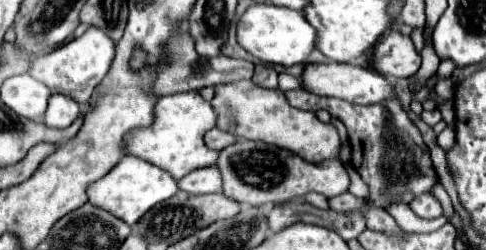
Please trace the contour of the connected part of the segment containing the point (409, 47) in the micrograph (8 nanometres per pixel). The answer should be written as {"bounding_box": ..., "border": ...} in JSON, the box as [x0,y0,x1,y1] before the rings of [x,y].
{"bounding_box":[365,31,421,79],"border":[[[391,31],[389,35],[385,35],[385,39],[381,39],[381,43],[377,43],[373,57],[367,59],[365,65],[373,67],[385,77],[401,79],[417,73],[421,65],[421,55],[417,53],[409,35]]]}

